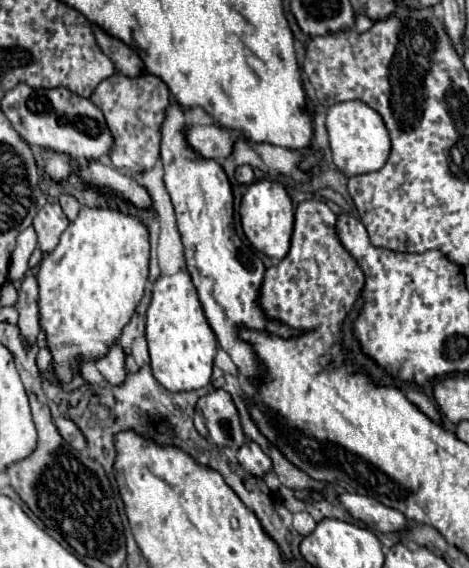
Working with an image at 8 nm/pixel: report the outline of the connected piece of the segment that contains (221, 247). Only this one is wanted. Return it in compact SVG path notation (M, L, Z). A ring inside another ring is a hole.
M173 102L167 108L165 120L161 126L161 160L165 170L165 176L163 176L165 188L171 196L179 234L185 246L187 270L193 278L205 316L219 344L223 346L225 352L229 352L239 372L245 378L253 380L259 376L259 366L251 346L237 338L237 326L257 328L257 330L267 328L269 332L283 338L289 338L297 332L279 322L267 322L267 318L263 316L263 310L257 304L257 296L265 274L265 266L261 258L253 252L253 248L247 246L233 228L231 182L219 162L207 160L195 154L191 146L187 146L185 130L187 130L185 110L181 104Z

